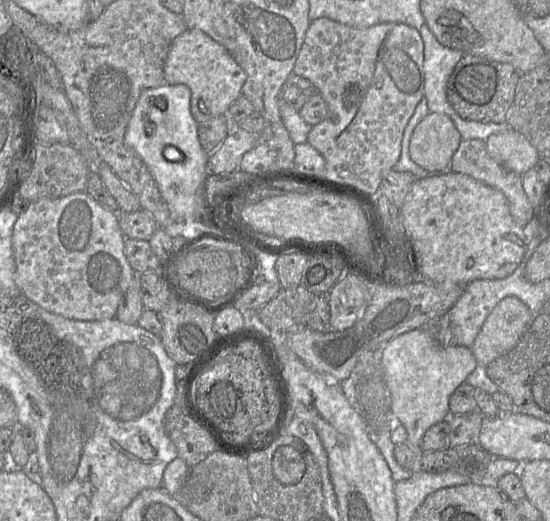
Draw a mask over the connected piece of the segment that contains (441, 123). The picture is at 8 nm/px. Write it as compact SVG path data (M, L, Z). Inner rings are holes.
M429 113L413 131L409 145L410 157L429 172L444 170L450 167L461 141L461 134L449 116Z

